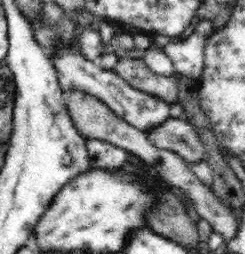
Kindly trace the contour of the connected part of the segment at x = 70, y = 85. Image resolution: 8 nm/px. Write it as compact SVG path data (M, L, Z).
M76 45L69 47L56 47L53 54L53 65L58 71L58 78L61 89L67 94L68 90L81 90L107 104L115 114L123 118L134 128L148 133L154 126L164 124L169 117L170 105L155 95L142 92L130 86L118 73L113 70L102 69L97 61L90 61L78 52Z

